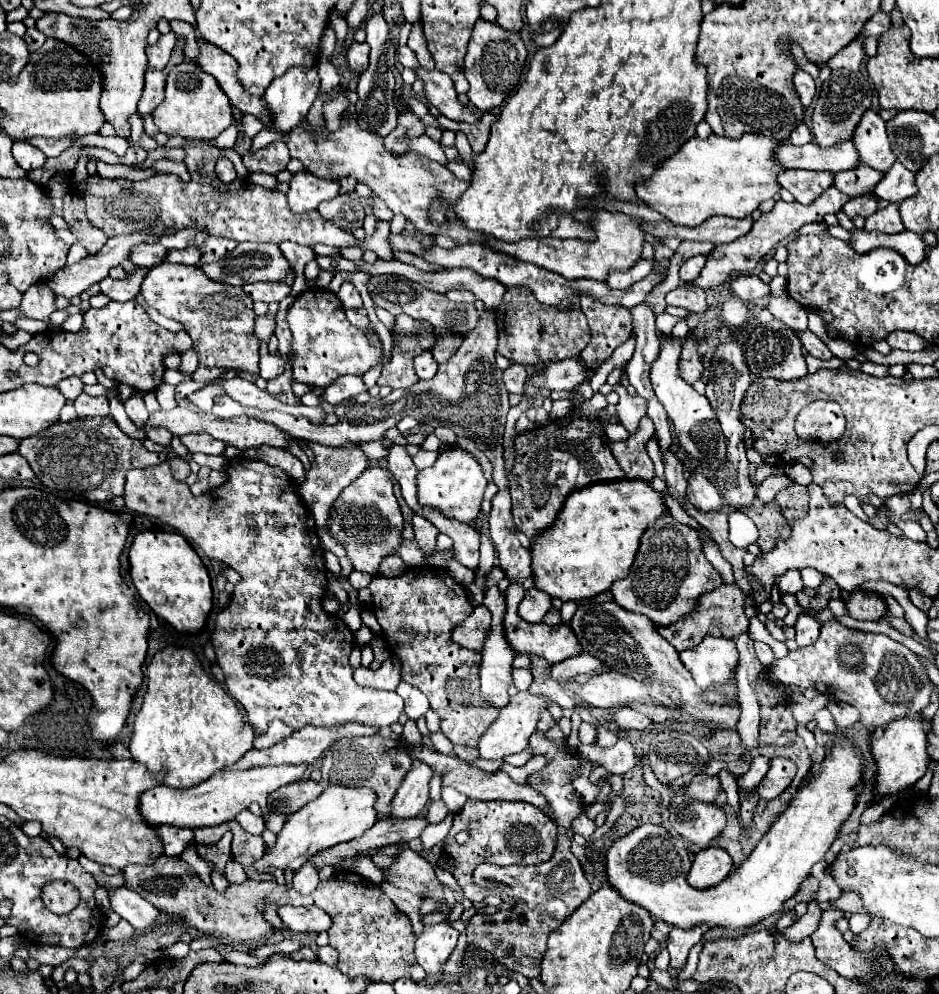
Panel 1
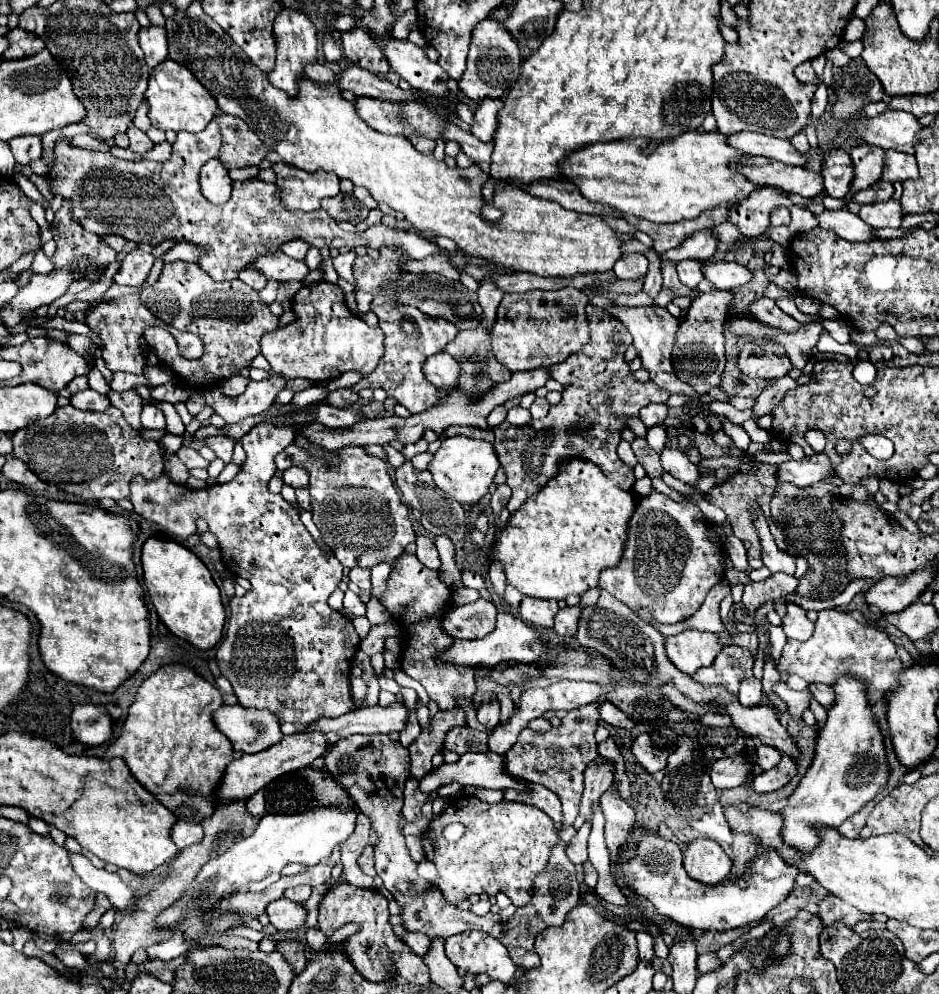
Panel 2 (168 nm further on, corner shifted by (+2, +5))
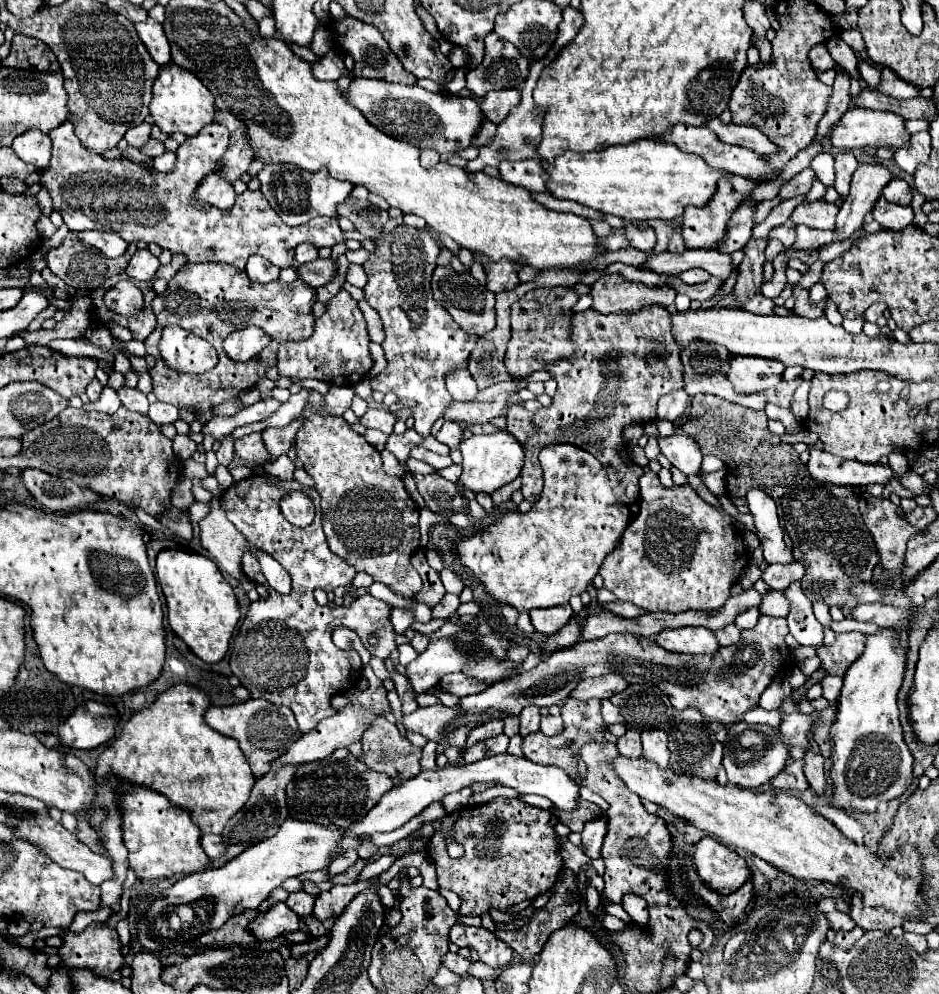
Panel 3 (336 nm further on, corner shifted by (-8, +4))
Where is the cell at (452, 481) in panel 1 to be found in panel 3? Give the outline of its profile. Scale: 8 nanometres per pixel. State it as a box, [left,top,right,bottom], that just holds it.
[459,431,523,493]

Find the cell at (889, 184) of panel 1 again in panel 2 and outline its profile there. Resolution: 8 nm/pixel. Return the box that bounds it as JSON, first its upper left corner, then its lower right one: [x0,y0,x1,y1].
[881,150,917,182]

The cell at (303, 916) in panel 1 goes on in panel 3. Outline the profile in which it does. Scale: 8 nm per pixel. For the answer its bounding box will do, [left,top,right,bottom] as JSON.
[249,903,299,941]

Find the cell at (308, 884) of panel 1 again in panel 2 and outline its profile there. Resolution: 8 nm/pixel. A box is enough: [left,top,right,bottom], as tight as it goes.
[283,884,311,904]

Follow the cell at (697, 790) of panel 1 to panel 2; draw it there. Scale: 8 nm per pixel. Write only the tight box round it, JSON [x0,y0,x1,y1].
[709,752,749,790]

